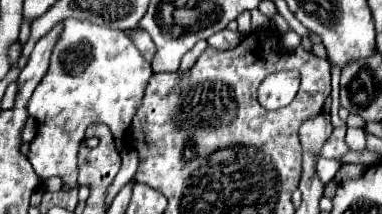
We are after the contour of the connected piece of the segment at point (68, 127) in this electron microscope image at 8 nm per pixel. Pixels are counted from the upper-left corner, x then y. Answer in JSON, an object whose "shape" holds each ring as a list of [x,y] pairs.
{"shape":[[[65,19],[63,31],[53,47],[51,53],[51,63],[49,71],[33,91],[27,107],[29,115],[37,119],[37,135],[31,141],[31,151],[29,151],[29,161],[39,175],[39,179],[49,179],[53,175],[61,175],[65,179],[65,191],[77,185],[77,147],[85,137],[85,129],[91,123],[105,123],[111,127],[115,139],[125,139],[127,129],[131,127],[131,121],[141,107],[145,87],[153,75],[151,65],[145,63],[137,47],[131,43],[129,37],[125,37],[123,31],[101,27],[89,21],[79,21],[79,19]]]}

